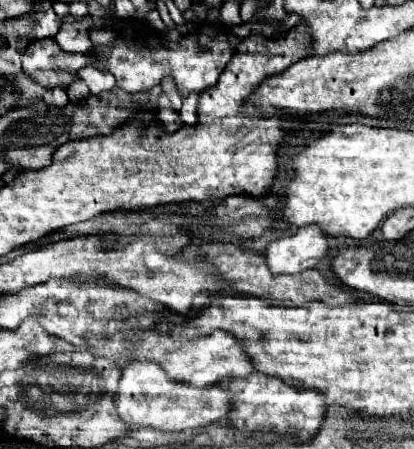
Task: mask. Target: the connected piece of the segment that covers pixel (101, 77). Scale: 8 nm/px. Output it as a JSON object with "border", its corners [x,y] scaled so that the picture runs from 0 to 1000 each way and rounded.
{"border":[[[225,147],[196,151],[186,160],[186,174],[200,178],[215,192],[220,209],[229,209],[229,214],[244,209],[244,205],[254,205],[254,200],[268,200],[278,192],[278,174],[273,169],[254,169],[239,151],[225,151]]]}

